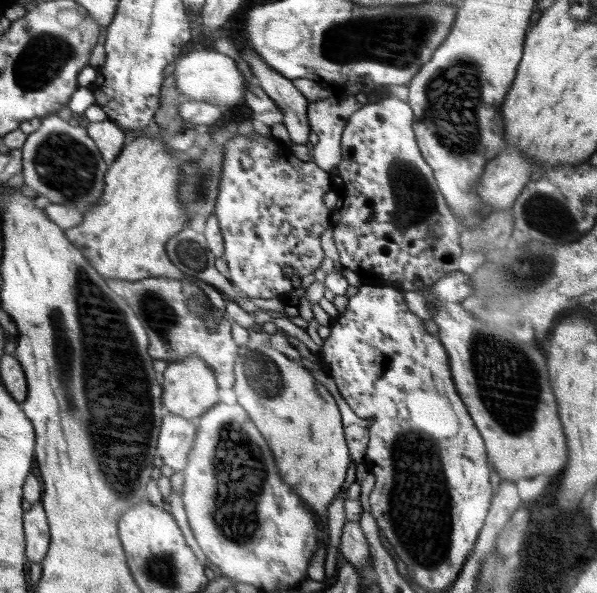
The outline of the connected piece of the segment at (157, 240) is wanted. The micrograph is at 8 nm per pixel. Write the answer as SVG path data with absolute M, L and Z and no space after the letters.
M149 135L128 140L121 154L110 165L105 177L105 190L101 200L93 210L83 214L83 220L77 225L81 236L71 236L75 248L82 252L91 265L103 276L104 280L143 280L155 276L167 276L175 280L188 280L195 283L192 277L181 272L165 250L166 242L187 226L187 218L179 208L179 162L165 154L167 144L149 138Z

